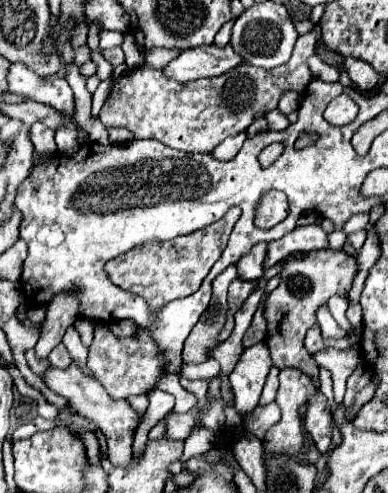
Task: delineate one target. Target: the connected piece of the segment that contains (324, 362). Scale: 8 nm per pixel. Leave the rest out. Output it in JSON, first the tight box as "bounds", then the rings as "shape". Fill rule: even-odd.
{"bounds":[313,345,361,426],"shape":[[[355,345],[347,351],[339,351],[339,349],[325,349],[325,351],[319,351],[317,355],[313,355],[315,361],[325,367],[327,371],[331,371],[333,375],[333,391],[335,391],[335,403],[331,407],[332,425],[336,426],[334,415],[339,405],[343,405],[343,393],[345,393],[345,383],[347,383],[347,377],[353,373],[353,369],[357,367],[359,363],[359,357],[361,357],[361,347]]]}

